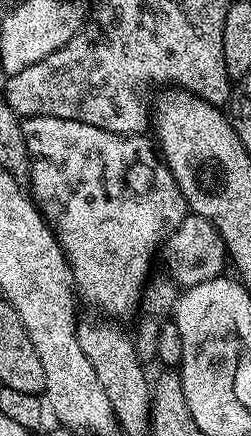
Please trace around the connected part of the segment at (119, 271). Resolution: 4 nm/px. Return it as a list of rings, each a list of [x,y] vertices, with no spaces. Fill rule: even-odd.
[[[27,117],[22,120],[21,130],[23,139],[27,143],[29,152],[29,176],[28,184],[33,184],[31,197],[42,217],[49,223],[49,228],[57,235],[57,241],[61,250],[65,252],[65,260],[69,263],[69,271],[78,294],[83,293],[91,302],[103,309],[110,318],[132,318],[138,312],[141,304],[141,294],[145,291],[147,278],[150,276],[149,267],[153,263],[153,255],[164,246],[165,240],[177,230],[179,223],[187,216],[187,206],[171,171],[165,166],[165,162],[158,150],[152,144],[148,145],[141,135],[128,137],[111,131],[103,131],[103,127],[91,127],[87,123],[79,123],[75,119],[55,119],[54,117]]]

